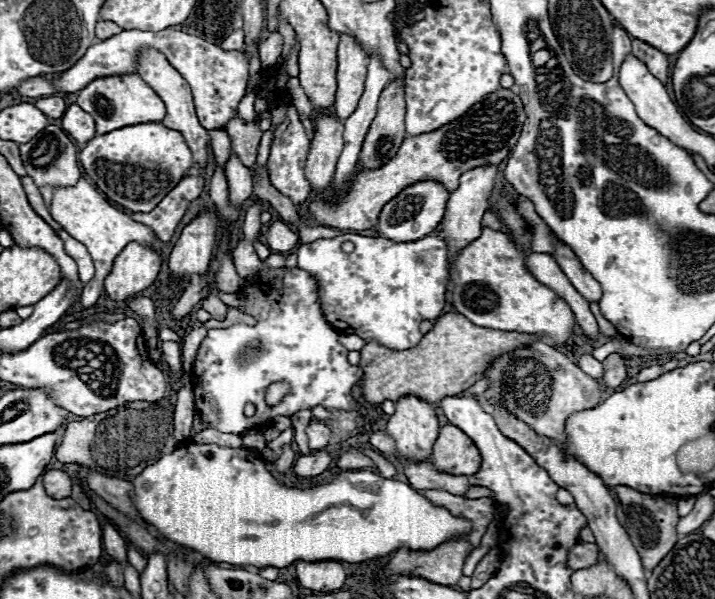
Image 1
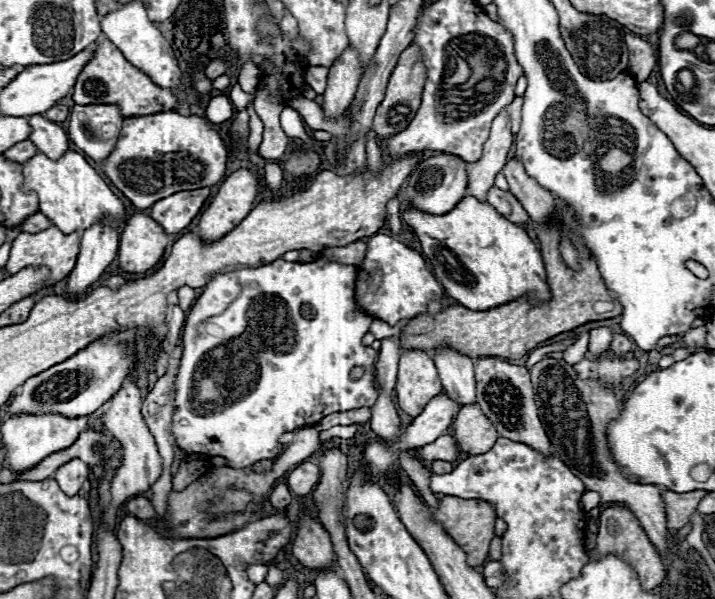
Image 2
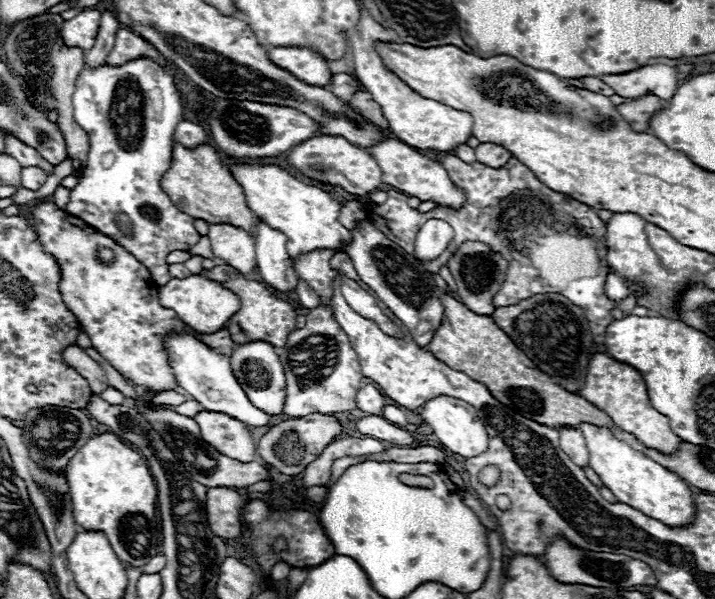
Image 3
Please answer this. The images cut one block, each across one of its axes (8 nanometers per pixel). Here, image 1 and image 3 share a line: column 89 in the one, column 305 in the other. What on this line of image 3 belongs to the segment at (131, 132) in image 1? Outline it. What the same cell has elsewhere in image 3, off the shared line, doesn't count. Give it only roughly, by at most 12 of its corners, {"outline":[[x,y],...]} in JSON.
{"outline":[[314,136],[288,152],[306,178],[366,196],[378,162],[342,136]]}

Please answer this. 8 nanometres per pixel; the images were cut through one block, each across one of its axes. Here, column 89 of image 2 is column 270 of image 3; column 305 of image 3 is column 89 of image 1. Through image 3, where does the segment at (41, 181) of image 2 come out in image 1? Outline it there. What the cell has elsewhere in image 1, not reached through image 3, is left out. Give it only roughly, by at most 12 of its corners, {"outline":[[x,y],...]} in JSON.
{"outline":[[86,178],[54,188],[50,214],[88,248],[96,274],[80,302],[96,304],[126,244],[156,234],[110,206]]}

